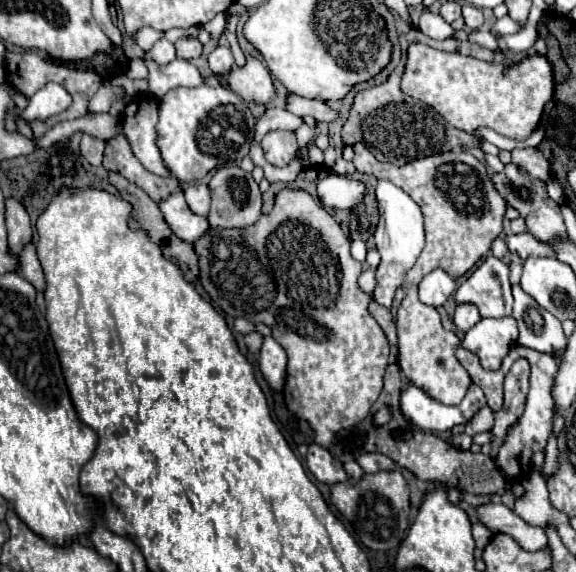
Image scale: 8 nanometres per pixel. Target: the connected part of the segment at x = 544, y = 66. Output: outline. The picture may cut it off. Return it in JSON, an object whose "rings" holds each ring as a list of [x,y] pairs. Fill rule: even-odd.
{"rings":[[[421,43],[409,45],[407,63],[405,63],[405,71],[401,77],[401,91],[407,93],[409,97],[415,97],[431,105],[455,129],[461,129],[465,133],[475,133],[477,127],[485,125],[505,137],[523,141],[537,129],[541,115],[543,115],[543,107],[553,97],[555,81],[553,81],[551,61],[545,55],[529,55],[513,65],[505,65],[503,53],[499,49],[493,51],[493,55],[495,59],[487,63],[479,59],[443,59],[443,51],[433,51],[429,55],[429,71],[427,71],[427,45],[421,45]]]}

